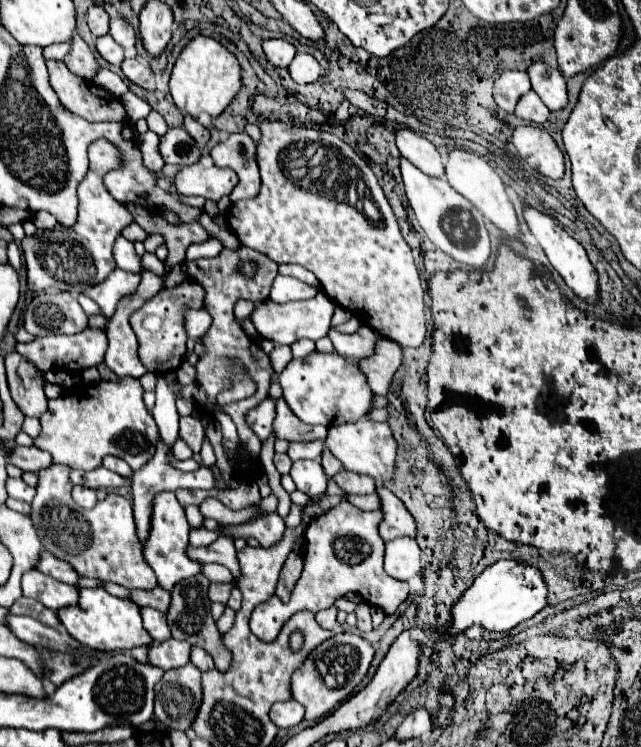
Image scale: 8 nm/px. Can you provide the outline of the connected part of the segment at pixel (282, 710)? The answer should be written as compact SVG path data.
M289 699L289 701L281 701L281 703L275 703L271 707L271 721L277 725L277 727L283 727L283 729L289 729L289 727L295 727L303 721L303 705L297 703L295 699Z

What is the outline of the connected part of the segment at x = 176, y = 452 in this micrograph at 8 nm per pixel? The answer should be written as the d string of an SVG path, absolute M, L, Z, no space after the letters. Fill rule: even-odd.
M177 439L175 445L173 445L173 457L175 457L177 461L185 461L185 459L189 459L191 455L193 455L193 451L187 447L187 443L183 443L181 439Z

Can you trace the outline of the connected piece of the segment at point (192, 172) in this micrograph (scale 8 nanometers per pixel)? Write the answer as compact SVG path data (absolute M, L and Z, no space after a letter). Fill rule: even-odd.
M193 163L187 167L179 167L173 183L181 195L201 195L205 199L219 201L221 197L231 193L231 187L235 187L235 173Z

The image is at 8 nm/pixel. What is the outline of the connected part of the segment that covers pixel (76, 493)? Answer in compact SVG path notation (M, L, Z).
M73 487L73 499L75 503L79 503L81 507L95 507L97 505L97 493L95 489L89 489L89 487Z

